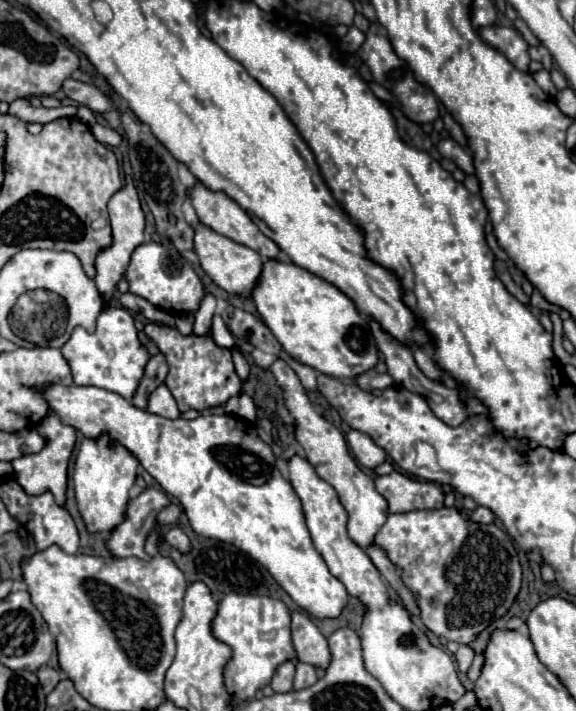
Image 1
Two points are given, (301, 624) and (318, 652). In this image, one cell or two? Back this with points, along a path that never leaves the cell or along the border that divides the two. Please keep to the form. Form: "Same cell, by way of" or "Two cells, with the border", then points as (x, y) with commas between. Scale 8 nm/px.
Same cell, by way of (317, 637)

